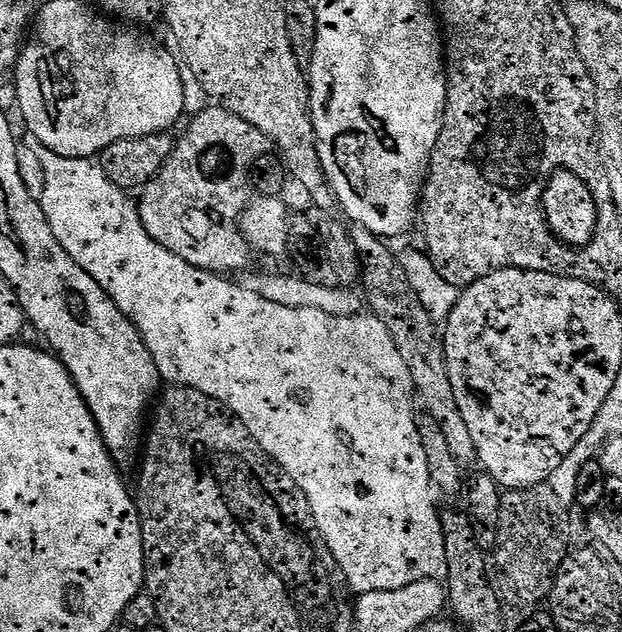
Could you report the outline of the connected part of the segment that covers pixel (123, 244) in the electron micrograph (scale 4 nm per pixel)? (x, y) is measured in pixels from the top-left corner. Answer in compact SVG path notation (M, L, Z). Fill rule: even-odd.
M41 148L40 169L44 172L44 190L38 193L42 211L46 215L46 223L50 223L50 231L54 231L54 239L62 243L66 255L106 291L106 295L126 315L126 319L140 332L140 338L146 343L146 351L154 359L160 372L161 382L169 386L181 385L194 391L202 391L202 395L210 395L218 403L222 403L242 423L246 423L246 431L254 435L260 444L260 450L265 457L271 457L276 464L282 466L286 475L298 483L302 495L310 503L310 511L316 520L318 531L330 547L338 567L342 567L342 575L348 581L349 590L359 595L370 591L398 591L402 587L410 587L410 583L440 579L447 574L446 543L444 528L440 525L441 510L436 510L432 502L434 486L430 479L430 467L426 459L426 447L422 447L422 439L418 435L418 427L414 423L414 403L418 399L416 388L410 379L410 367L398 355L398 347L386 331L380 320L371 315L358 317L335 317L326 315L326 311L299 309L298 307L282 307L278 303L270 303L270 299L262 299L262 295L254 295L254 291L246 291L243 284L234 282L227 276L218 273L208 273L205 269L186 263L186 259L178 259L162 243L154 243L150 235L146 235L146 227L142 227L140 206L132 201L127 192L119 189L106 175L99 160L87 157L63 157L52 149Z

